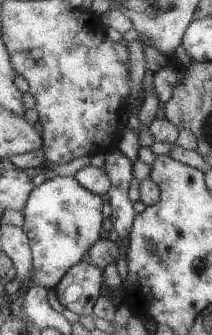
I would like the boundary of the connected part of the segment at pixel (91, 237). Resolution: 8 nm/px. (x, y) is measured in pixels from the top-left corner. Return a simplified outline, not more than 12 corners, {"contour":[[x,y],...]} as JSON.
{"contour":[[56,176],[22,229],[35,286],[56,289],[101,238],[105,201]]}

